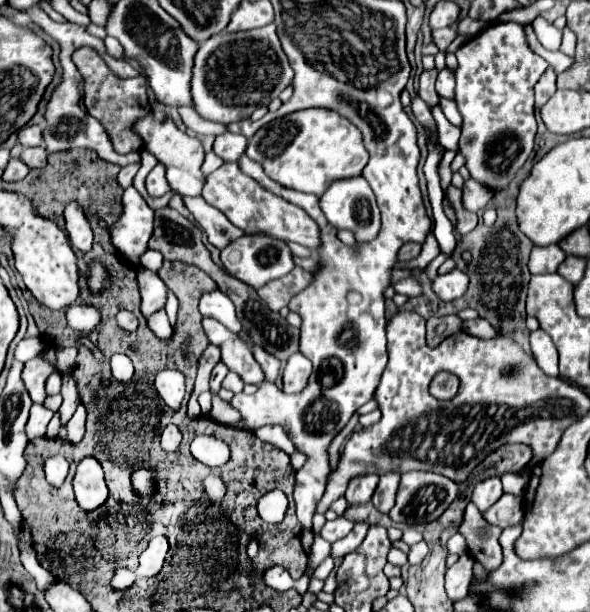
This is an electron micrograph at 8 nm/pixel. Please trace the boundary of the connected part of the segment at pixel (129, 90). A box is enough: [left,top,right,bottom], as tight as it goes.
[72,47,150,153]

